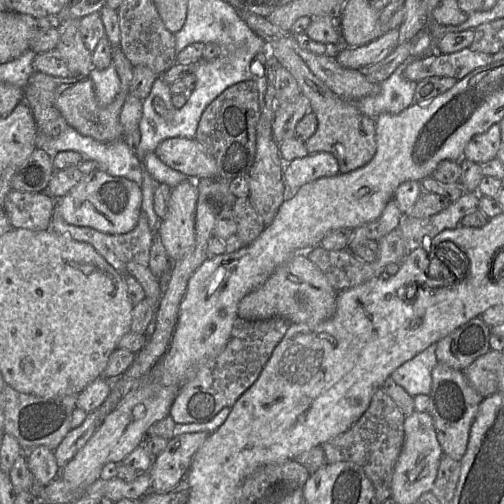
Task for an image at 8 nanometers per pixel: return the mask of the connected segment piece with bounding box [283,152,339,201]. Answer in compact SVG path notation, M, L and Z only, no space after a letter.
M329 152L309 154L285 163L283 168L284 200L293 198L295 193L309 182L338 173L338 161Z

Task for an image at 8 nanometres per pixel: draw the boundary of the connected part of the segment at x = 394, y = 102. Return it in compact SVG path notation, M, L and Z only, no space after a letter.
M410 58L399 65L396 70L384 81L380 83L380 91L376 95L367 96L355 102L358 109L366 116L376 119L383 113L398 114L414 103L414 94L417 87L417 82L408 80L404 76L406 67L409 64Z

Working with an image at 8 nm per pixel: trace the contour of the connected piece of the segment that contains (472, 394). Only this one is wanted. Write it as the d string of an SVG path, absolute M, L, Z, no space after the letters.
M437 363L432 370L432 386L429 395L432 399L431 415L442 452L460 461L466 452L471 425L484 397L469 384L463 371L442 363Z

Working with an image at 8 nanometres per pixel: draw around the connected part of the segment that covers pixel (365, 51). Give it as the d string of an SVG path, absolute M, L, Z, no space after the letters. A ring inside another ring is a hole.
M394 28L381 35L378 39L360 47L338 47L338 51L333 52L337 62L349 69L359 70L363 67L376 64L387 57L399 44L399 30Z

